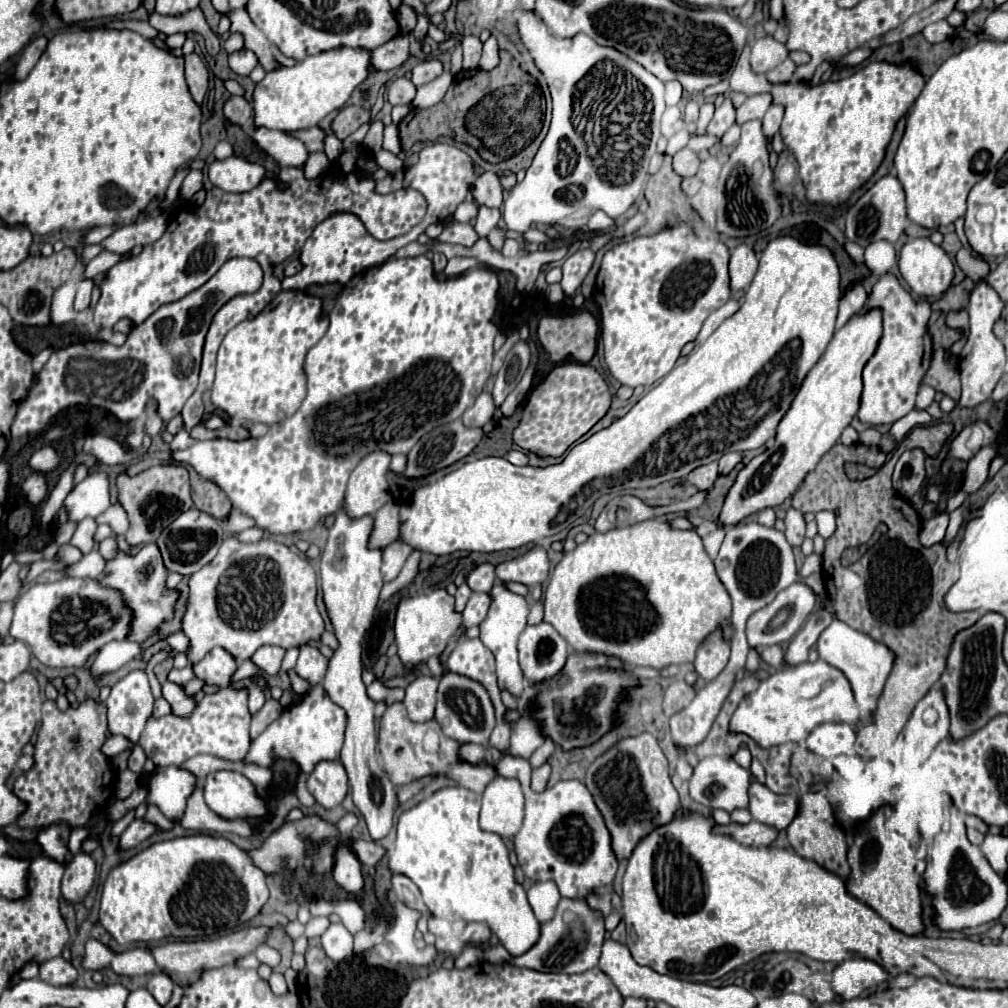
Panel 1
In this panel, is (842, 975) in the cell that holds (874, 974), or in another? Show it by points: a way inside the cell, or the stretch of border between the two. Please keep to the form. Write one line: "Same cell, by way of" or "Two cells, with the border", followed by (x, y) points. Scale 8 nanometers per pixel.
Same cell, by way of (843, 974)

